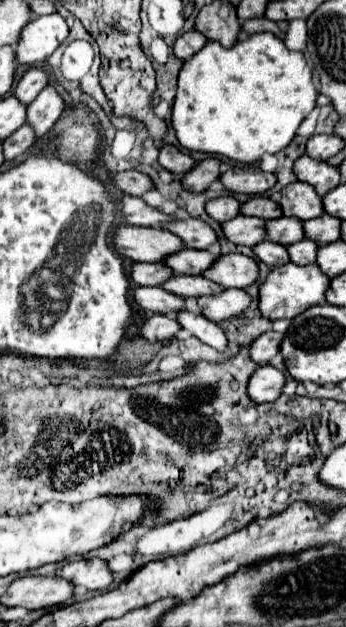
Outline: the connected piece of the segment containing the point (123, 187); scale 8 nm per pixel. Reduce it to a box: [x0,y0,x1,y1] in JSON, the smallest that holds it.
[111,170,153,196]

